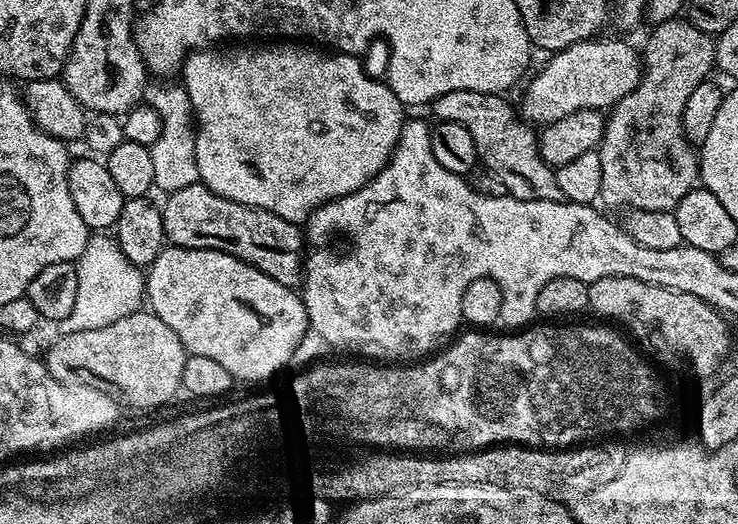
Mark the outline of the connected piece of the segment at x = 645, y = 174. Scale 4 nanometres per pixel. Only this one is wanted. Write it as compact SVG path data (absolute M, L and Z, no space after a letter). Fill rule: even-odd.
M677 18L655 25L642 47L640 84L613 104L604 121L604 137L598 149L602 158L602 190L600 200L612 208L646 212L670 212L686 198L691 188L697 187L700 161L697 149L686 138L682 126L682 110L690 99L694 86L709 79L716 63L716 42L707 32L698 30L687 19Z

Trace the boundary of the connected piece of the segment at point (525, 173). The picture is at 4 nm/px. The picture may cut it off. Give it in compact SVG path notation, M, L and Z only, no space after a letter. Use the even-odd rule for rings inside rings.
M450 90L450 94L442 94L432 101L430 111L436 115L437 121L449 120L458 122L470 130L470 138L474 138L476 154L481 165L485 164L487 171L502 182L507 195L519 200L562 200L562 190L558 190L556 173L546 162L542 162L540 141L533 125L525 122L518 115L517 109L504 101L503 95L495 92L475 92L474 90Z

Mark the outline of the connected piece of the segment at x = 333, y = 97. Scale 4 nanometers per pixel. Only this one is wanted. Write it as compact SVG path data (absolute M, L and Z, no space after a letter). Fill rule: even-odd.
M264 42L261 44L264 44L261 48L236 48L240 46L228 46L225 47L228 49L226 49L224 53L216 52L220 50L197 50L195 52L189 52L184 58L184 67L182 69L182 77L184 76L184 79L182 79L182 85L185 91L189 94L189 100L192 103L192 110L194 113L199 183L205 184L205 186L210 189L213 194L215 194L215 196L230 198L230 202L245 204L251 208L261 208L270 214L278 214L278 218L286 218L292 224L300 224L301 222L307 221L315 208L320 208L326 202L337 200L346 194L350 194L354 190L358 190L362 186L366 186L366 182L370 182L377 174L379 174L379 172L381 172L382 169L384 169L384 167L386 167L389 158L392 156L393 150L396 148L398 138L400 137L400 131L402 130L402 126L406 119L406 113L404 113L406 112L406 108L405 105L400 103L400 99L396 97L394 90L388 87L387 83L385 83L383 79L375 80L374 77L368 76L367 70L360 65L361 57L359 55L349 54L347 52L317 50L315 47L305 46L300 42Z

